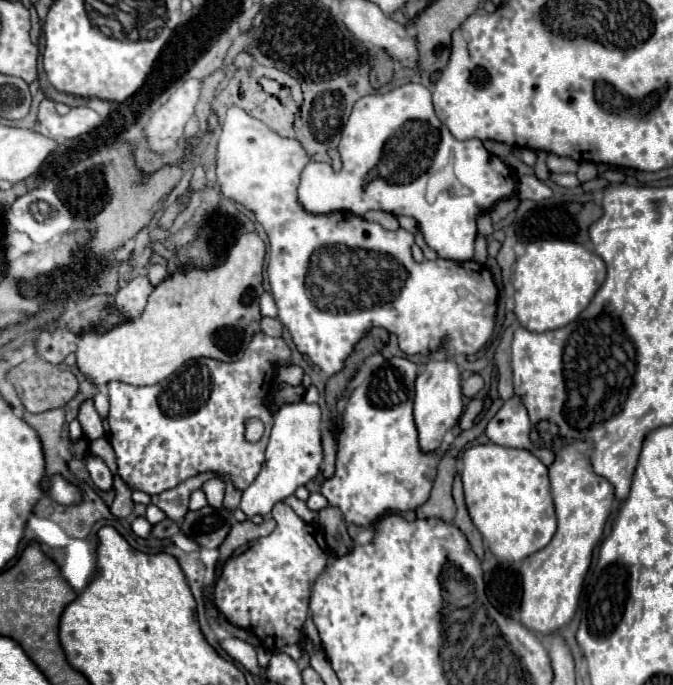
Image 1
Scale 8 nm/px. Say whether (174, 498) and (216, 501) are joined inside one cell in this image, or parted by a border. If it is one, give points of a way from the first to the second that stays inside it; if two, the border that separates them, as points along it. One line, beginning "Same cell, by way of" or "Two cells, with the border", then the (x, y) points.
Two cells, with the border (201, 488), (207, 481), (209, 481), (209, 479), (214, 479), (215, 477), (226, 479)

